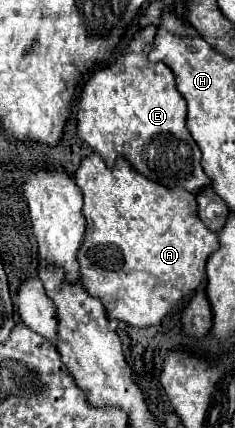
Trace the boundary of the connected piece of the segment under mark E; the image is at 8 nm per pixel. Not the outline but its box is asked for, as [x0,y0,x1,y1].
[77,26,209,194]

